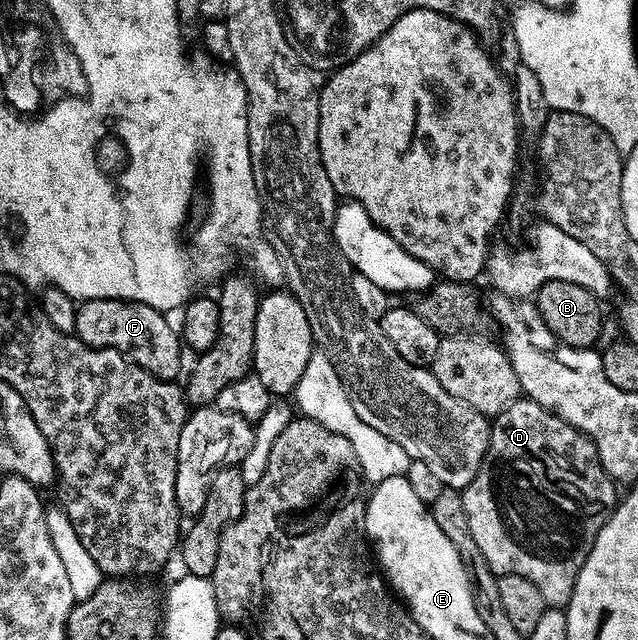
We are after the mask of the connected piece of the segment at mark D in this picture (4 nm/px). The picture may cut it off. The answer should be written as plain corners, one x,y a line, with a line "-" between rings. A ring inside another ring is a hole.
521,397
491,420
488,451
474,481
463,488
462,494
470,537
474,537
474,545
478,545
489,569
497,577
526,577
526,581
542,592
548,607
564,609
598,533
616,509
616,490
617,484
604,472
596,447
584,434
559,419
553,411

